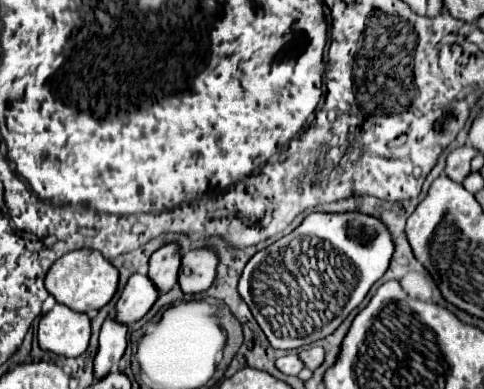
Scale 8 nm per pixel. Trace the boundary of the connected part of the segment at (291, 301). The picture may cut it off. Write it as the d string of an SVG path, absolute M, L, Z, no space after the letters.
M312 212L296 230L282 236L272 246L256 252L248 260L238 284L238 292L252 310L272 348L296 350L330 336L342 324L342 320L364 300L372 284L384 276L392 254L394 240L388 226L380 218L362 212Z

